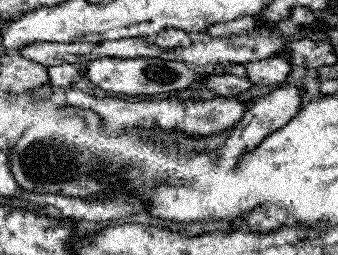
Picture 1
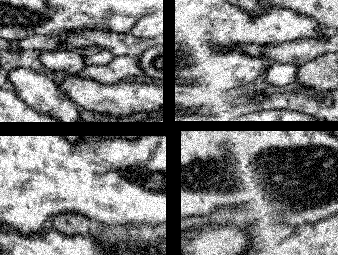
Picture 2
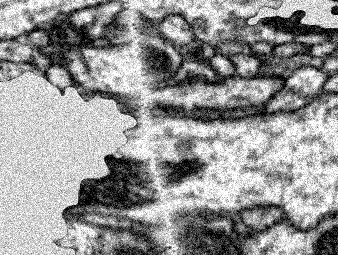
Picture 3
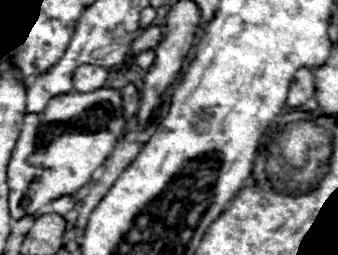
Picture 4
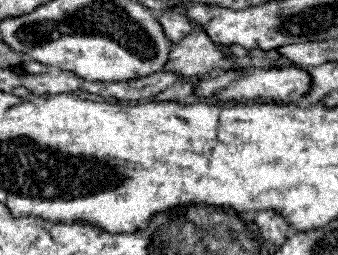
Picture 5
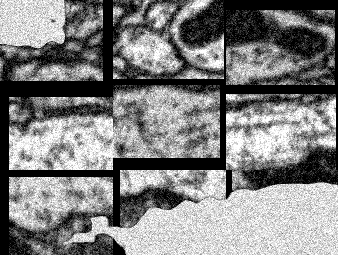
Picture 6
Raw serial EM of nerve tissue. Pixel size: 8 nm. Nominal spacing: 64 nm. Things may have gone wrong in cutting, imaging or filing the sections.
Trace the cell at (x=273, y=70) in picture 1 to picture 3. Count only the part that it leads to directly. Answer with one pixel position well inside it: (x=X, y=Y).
(x=248, y=67)

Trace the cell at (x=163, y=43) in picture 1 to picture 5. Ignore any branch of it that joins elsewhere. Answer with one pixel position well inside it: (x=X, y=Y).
(x=176, y=25)

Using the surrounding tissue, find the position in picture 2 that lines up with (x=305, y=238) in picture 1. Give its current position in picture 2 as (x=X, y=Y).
(x=34, y=239)

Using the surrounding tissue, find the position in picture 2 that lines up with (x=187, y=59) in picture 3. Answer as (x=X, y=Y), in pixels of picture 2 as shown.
(x=140, y=54)

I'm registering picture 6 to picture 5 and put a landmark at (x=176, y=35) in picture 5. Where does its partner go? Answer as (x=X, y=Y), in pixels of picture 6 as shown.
(x=159, y=28)

